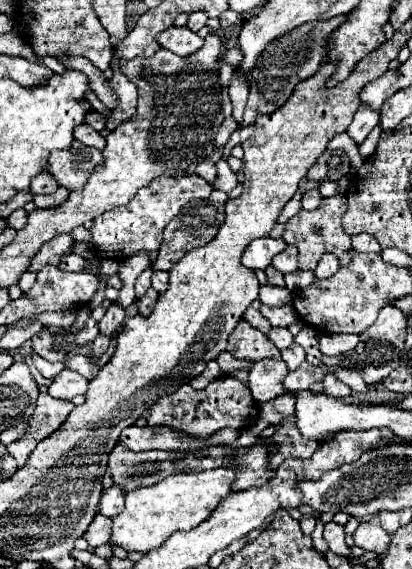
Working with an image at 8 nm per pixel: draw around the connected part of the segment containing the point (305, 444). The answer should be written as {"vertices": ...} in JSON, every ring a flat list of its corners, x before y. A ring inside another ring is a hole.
{"vertices":[[294,417,284,419,284,423,278,425,278,431,272,437,272,441,278,445,276,455,272,455,272,459,270,459,272,469,278,469,280,463,286,457,302,457,302,459,306,459,320,447,320,441,316,441,316,439,300,437]]}

